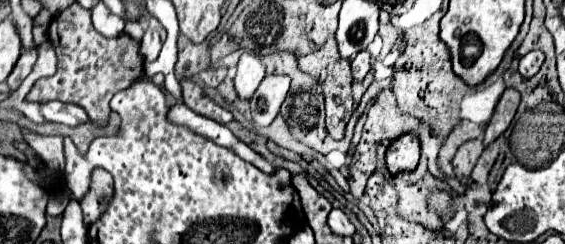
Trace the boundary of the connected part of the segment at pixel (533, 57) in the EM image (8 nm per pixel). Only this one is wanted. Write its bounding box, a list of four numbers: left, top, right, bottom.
[518,51,544,79]

